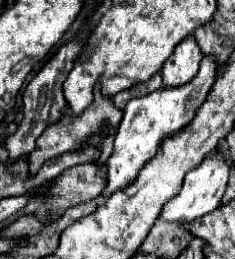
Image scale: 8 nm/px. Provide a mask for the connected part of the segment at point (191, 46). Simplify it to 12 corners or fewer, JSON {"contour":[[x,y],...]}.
{"contour":[[193,36],[161,66],[163,84],[179,86],[197,74],[203,52]]}

